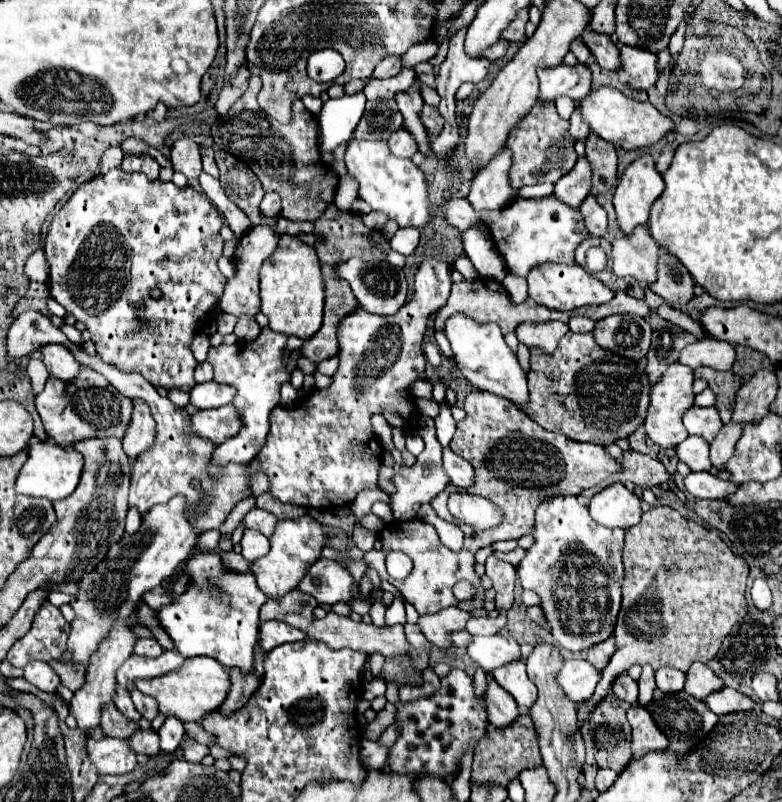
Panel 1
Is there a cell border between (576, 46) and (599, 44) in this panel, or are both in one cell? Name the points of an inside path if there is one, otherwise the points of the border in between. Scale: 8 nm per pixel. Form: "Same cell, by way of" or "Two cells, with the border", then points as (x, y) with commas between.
Two cells, with the border (581, 36), (583, 38), (583, 41), (587, 44), (587, 47), (589, 47), (589, 49), (591, 50), (591, 53), (593, 54), (595, 61)

